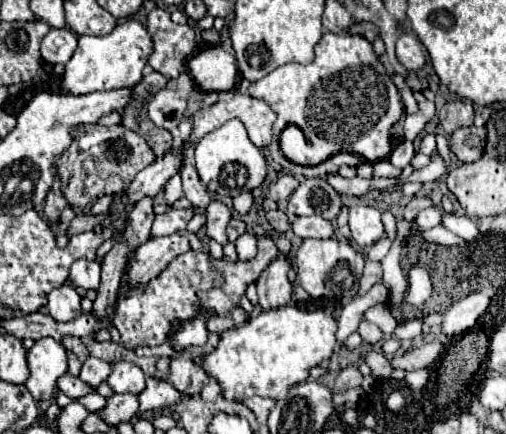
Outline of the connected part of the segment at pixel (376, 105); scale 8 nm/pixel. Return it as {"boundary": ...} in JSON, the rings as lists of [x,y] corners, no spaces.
{"boundary":[[[325,32],[323,38],[319,40],[319,44],[315,46],[315,60],[311,64],[279,66],[267,78],[261,78],[259,82],[251,84],[249,94],[257,100],[267,102],[271,106],[271,110],[277,114],[277,120],[273,124],[273,140],[269,144],[271,158],[293,174],[299,174],[299,164],[287,160],[285,154],[279,148],[279,134],[285,126],[295,124],[303,132],[321,132],[321,136],[325,134],[327,140],[333,140],[333,150],[343,150],[343,152],[355,154],[355,156],[373,164],[373,162],[383,160],[391,154],[391,132],[389,132],[389,128],[403,114],[403,104],[401,104],[399,92],[397,92],[393,80],[387,76],[379,58],[375,56],[371,44],[363,36],[351,36],[351,34]]]}

